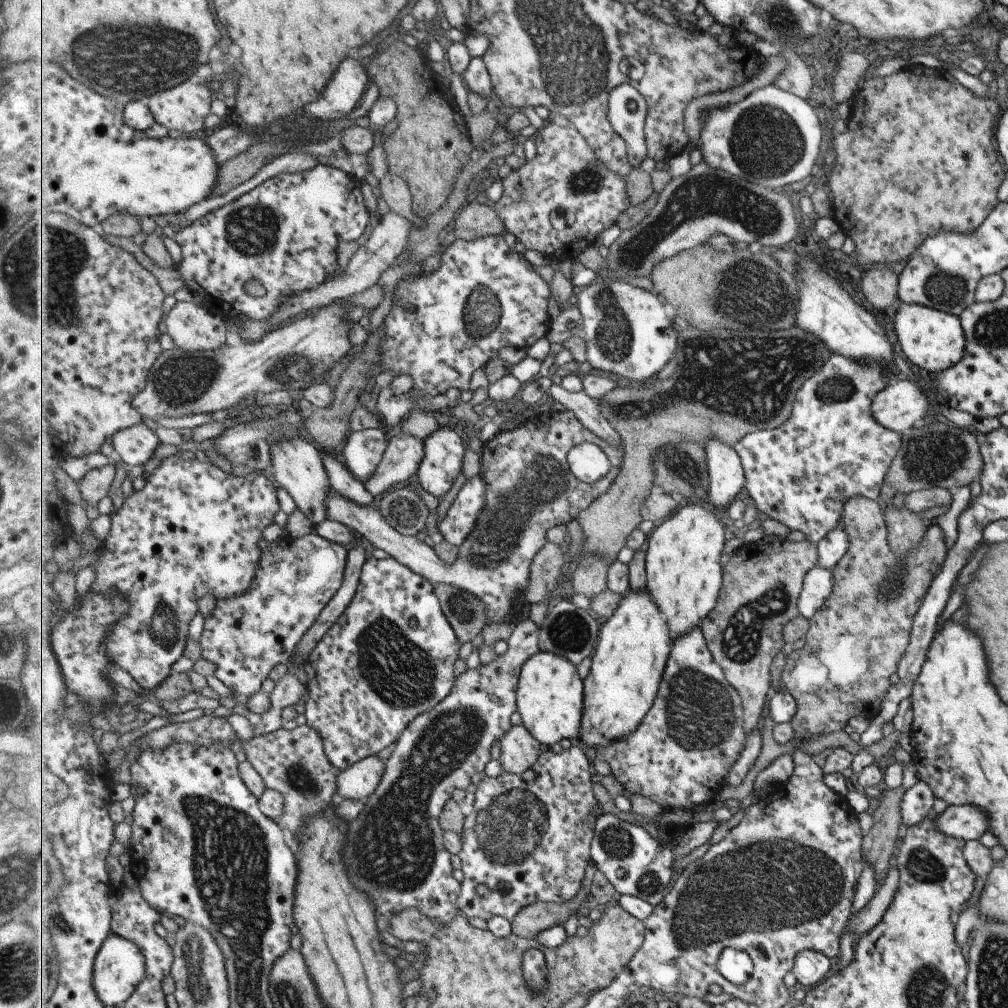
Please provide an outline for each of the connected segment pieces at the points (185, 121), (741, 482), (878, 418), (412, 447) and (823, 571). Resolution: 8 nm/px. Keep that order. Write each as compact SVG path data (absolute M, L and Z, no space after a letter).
M187 81L146 101L156 122L181 133L201 135L205 130L205 118L211 114L211 90L207 84Z
M719 438L709 440L705 448L711 474L711 502L729 519L729 506L747 484L743 460L734 448L723 444Z
M911 380L892 381L871 400L873 420L887 430L903 434L914 422L925 419L930 402Z
M401 430L389 438L384 458L375 474L365 482L365 488L373 496L385 495L396 486L406 485L418 470L425 456L425 441Z
M821 566L811 568L802 580L802 591L799 594L799 614L803 618L811 618L826 603L834 586L834 574L831 569Z

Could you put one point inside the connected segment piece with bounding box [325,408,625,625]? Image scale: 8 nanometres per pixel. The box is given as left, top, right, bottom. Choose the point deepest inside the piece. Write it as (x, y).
(530, 485)

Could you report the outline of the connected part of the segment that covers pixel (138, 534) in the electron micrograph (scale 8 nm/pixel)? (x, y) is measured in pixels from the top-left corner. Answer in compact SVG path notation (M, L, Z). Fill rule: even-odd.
M200 456L165 457L163 464L146 480L146 485L124 499L120 510L111 517L111 534L102 544L98 552L100 559L94 566L96 577L90 590L105 594L115 588L113 592L131 600L131 614L115 624L105 638L113 664L127 671L143 689L155 692L171 676L171 666L184 656L189 624L199 610L199 600L207 594L212 594L216 600L233 598L251 588L261 562L259 542L263 540L265 528L275 522L279 510L275 484L259 471L239 477L223 472Z

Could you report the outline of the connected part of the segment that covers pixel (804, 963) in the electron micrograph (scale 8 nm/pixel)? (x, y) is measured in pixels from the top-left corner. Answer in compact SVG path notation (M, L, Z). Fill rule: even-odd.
M815 950L801 951L797 955L793 972L802 988L821 982L830 972L830 961L821 952Z

